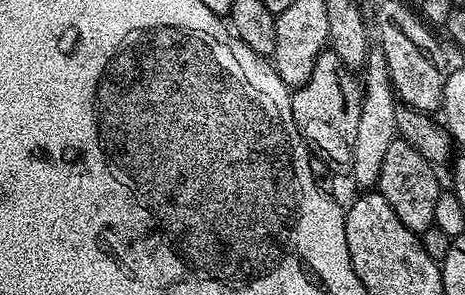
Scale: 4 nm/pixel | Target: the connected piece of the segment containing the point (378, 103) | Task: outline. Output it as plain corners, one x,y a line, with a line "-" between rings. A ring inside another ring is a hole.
380,43
371,44
367,53
366,63
362,69
362,107
356,140
353,144
353,159
350,175
362,189
373,188
379,179
381,164
384,163
385,152
390,143
397,138
395,111
398,106
397,98
390,83
387,59

